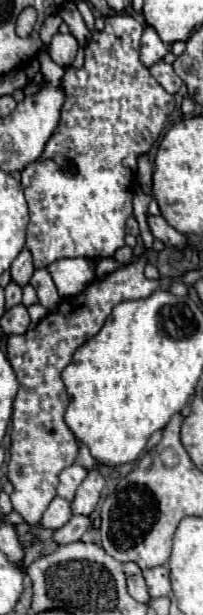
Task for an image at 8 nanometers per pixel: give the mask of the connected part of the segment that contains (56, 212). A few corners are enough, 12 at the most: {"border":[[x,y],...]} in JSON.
{"border":[[107,16],[21,172],[35,268],[125,246],[169,94]]}

